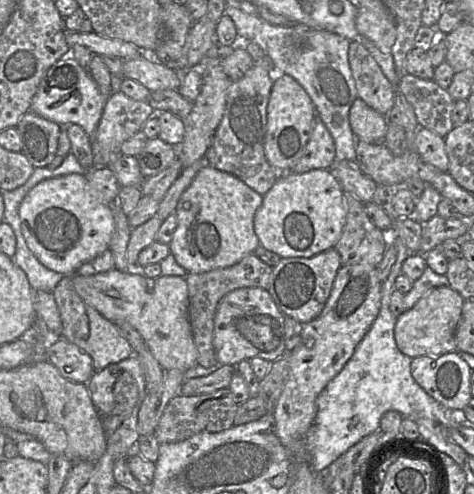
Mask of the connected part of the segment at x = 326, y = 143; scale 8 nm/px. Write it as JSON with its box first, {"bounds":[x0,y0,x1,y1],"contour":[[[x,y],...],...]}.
{"bounds":[289,118,335,173],"contour":[[[317,118],[306,146],[289,171],[303,173],[317,168],[330,169],[335,160],[333,137],[325,124]]]}

